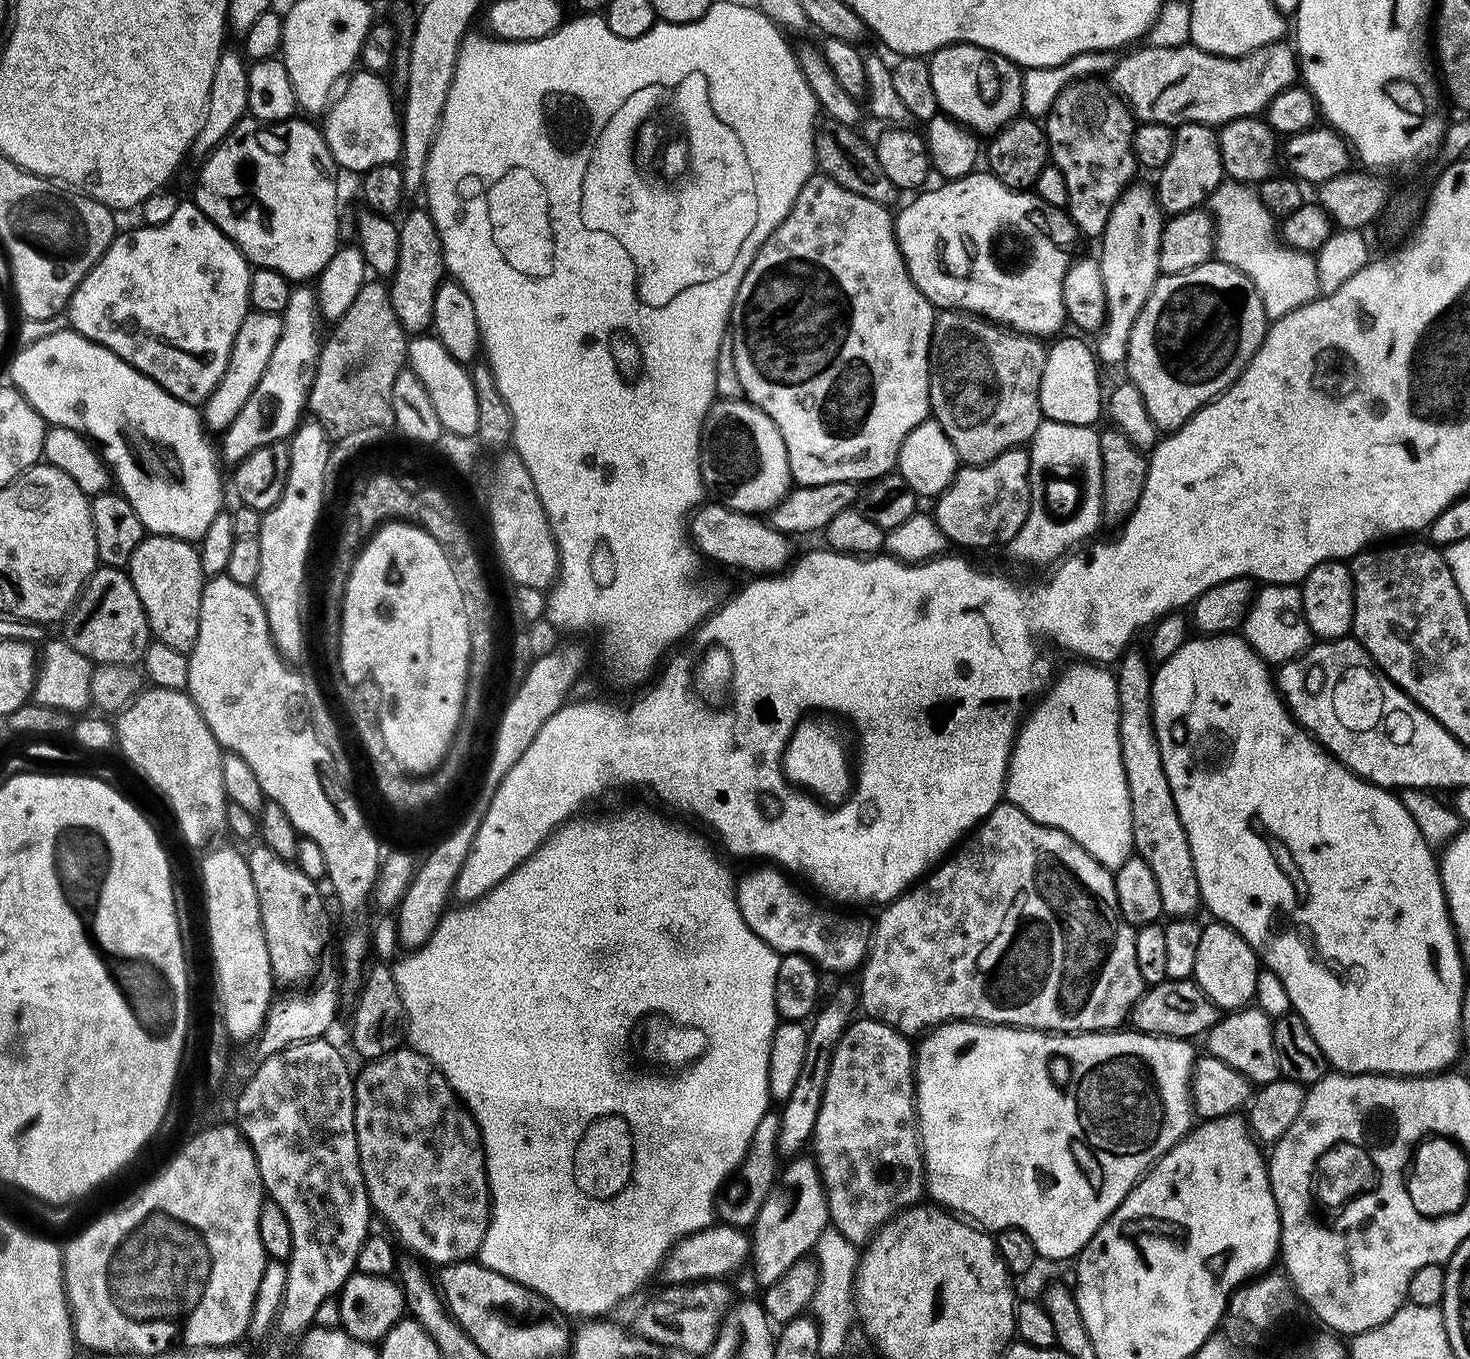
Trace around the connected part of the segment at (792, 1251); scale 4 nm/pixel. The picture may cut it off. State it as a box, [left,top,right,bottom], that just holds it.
[750,1154,829,1289]

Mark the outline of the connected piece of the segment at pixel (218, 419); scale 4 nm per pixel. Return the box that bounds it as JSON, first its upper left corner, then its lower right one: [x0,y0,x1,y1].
[202,311,283,434]

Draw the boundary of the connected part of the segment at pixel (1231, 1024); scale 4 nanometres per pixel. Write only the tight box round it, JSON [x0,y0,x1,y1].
[1207,1006,1282,1085]

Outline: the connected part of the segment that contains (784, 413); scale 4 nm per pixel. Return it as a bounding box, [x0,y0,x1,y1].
[730,174,937,486]

